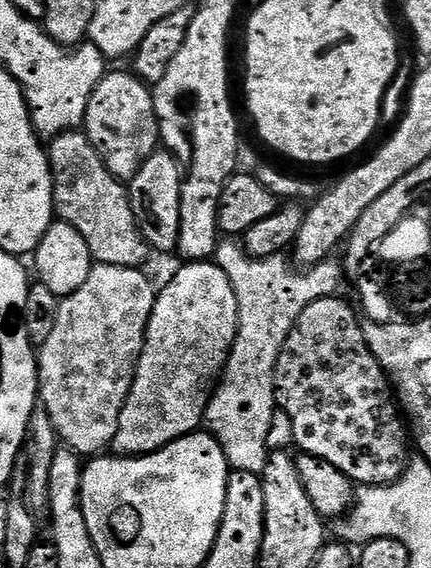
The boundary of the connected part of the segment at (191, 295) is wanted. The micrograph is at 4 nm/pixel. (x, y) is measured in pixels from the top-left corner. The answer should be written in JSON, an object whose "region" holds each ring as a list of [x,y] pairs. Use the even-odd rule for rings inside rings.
{"region":[[[185,262],[182,265],[182,268],[170,278],[169,285],[157,292],[157,300],[153,303],[153,313],[145,331],[145,345],[137,363],[137,374],[133,377],[133,385],[129,391],[129,396],[125,400],[123,410],[119,414],[119,430],[115,434],[111,445],[112,451],[120,454],[122,457],[148,456],[149,453],[158,452],[171,442],[175,442],[180,436],[187,436],[190,432],[196,432],[202,427],[205,418],[205,407],[209,404],[209,397],[214,391],[219,377],[222,375],[229,353],[237,337],[237,295],[233,289],[233,283],[227,278],[225,271],[216,262]]]}

